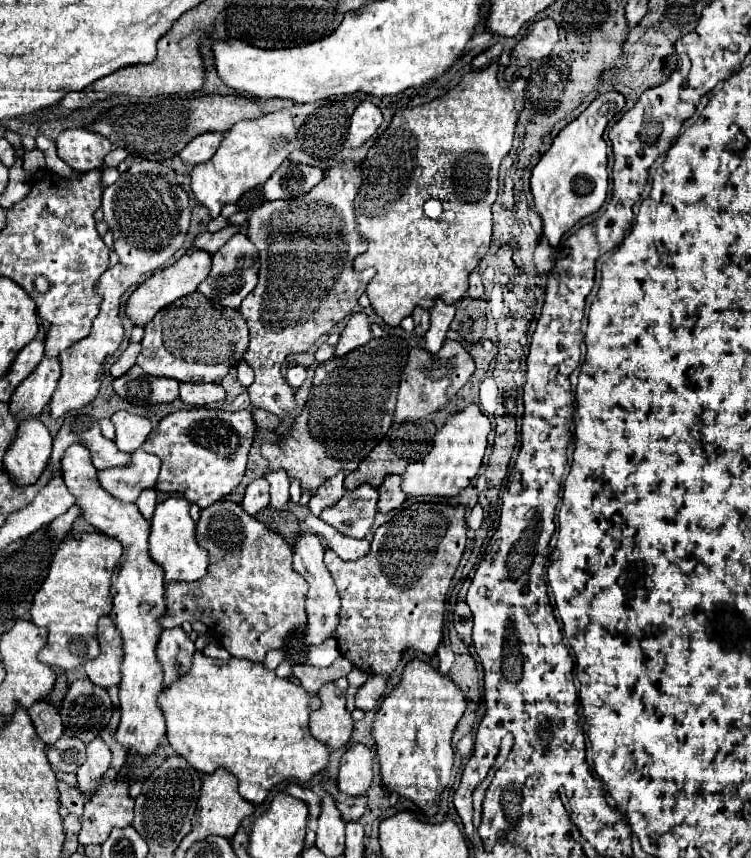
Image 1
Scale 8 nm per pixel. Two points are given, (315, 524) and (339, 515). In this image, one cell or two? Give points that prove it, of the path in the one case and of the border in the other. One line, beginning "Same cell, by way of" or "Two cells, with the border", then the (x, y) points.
Two cells, with the border (320, 518), (329, 526), (336, 528), (341, 534), (358, 539), (369, 538)

